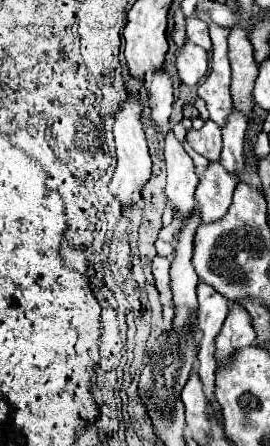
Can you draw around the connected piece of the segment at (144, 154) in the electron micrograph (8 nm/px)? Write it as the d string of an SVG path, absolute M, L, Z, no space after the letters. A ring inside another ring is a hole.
M129 98L123 102L123 108L115 114L113 134L115 134L115 144L117 144L117 166L109 182L109 192L121 204L121 210L129 210L131 204L135 202L137 192L147 184L151 176L151 156L147 150L147 140L145 140L145 132L141 124L141 104L137 98Z

